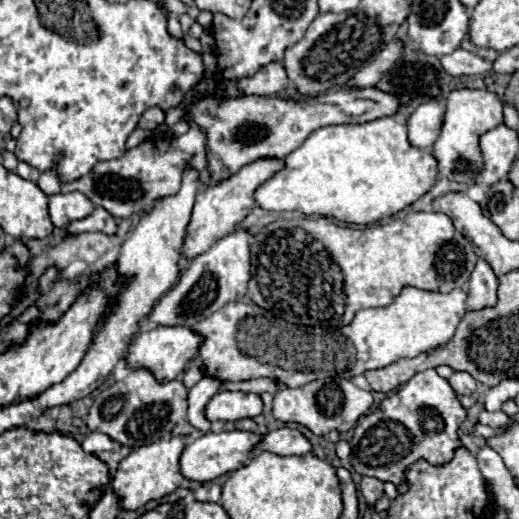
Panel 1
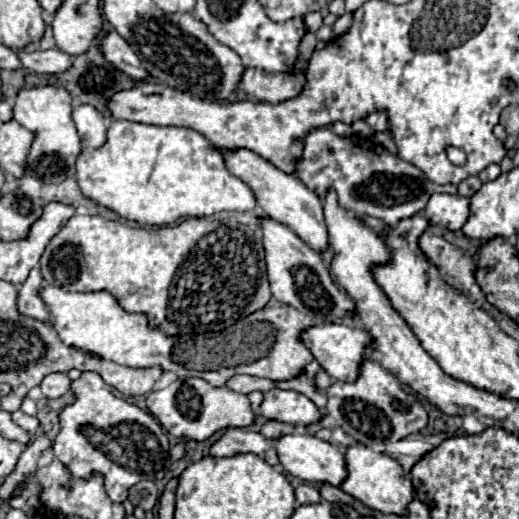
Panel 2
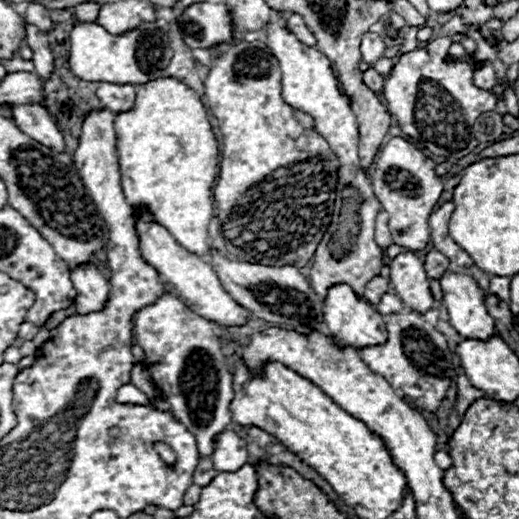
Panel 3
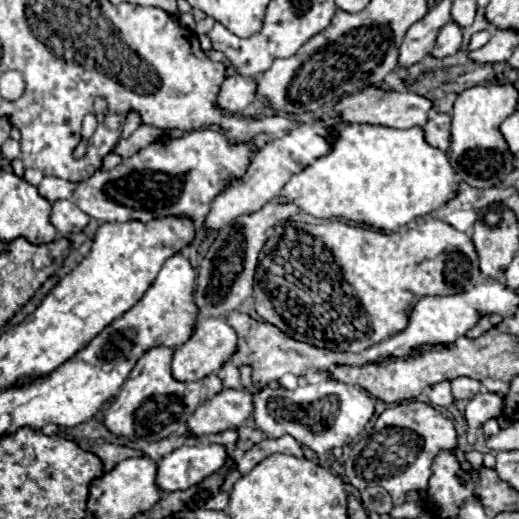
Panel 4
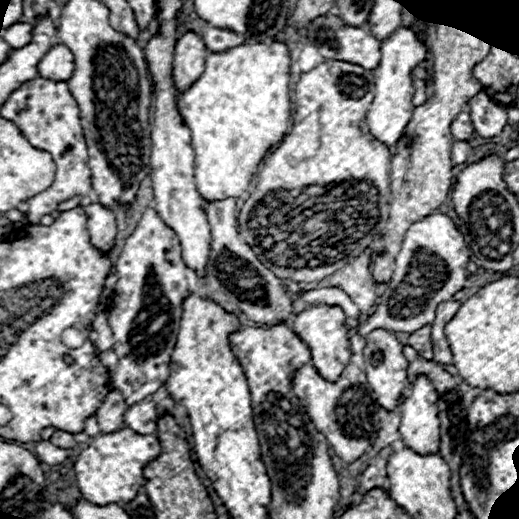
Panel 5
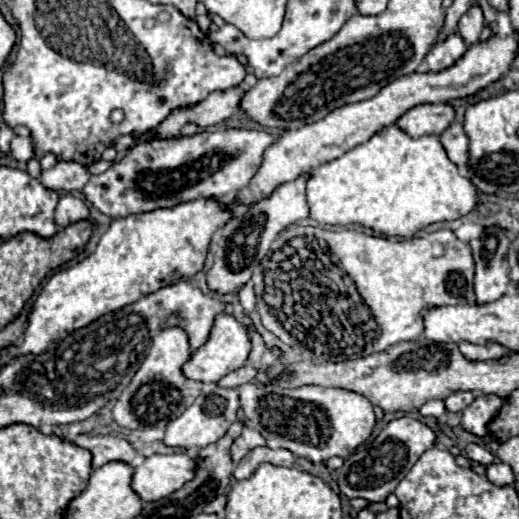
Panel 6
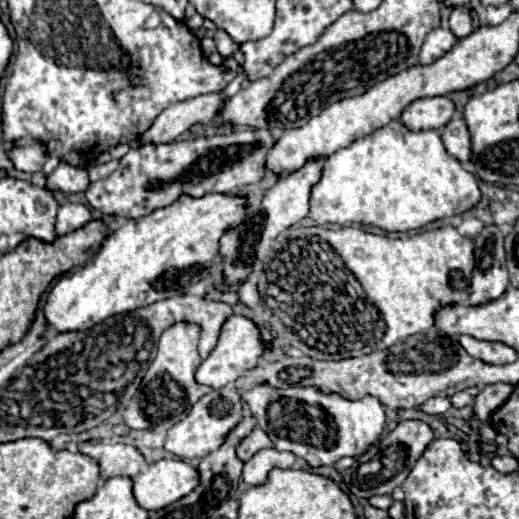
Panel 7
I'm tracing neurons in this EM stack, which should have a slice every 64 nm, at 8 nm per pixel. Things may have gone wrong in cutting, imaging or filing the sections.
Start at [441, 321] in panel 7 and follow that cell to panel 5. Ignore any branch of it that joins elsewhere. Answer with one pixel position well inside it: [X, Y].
[388, 117]

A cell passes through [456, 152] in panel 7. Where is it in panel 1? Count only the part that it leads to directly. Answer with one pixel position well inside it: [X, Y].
[425, 124]

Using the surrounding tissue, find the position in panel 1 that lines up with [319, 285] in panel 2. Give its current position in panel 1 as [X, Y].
[199, 285]

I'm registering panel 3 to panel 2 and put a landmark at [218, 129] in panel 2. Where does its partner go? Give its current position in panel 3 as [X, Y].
[126, 229]

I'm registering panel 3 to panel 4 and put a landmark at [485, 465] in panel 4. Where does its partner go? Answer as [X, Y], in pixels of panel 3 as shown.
[448, 20]

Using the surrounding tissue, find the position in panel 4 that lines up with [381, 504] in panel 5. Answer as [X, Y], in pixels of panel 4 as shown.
[86, 470]

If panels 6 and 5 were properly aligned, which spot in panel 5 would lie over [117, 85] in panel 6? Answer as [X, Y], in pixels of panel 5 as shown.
[44, 326]

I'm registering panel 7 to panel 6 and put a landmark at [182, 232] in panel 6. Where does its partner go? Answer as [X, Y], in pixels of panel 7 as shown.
[181, 235]

